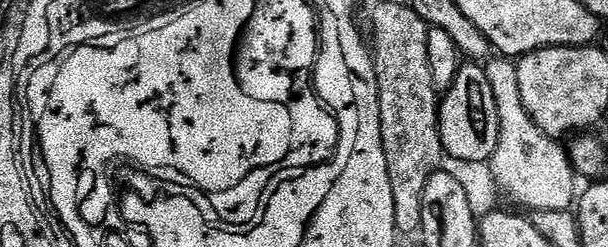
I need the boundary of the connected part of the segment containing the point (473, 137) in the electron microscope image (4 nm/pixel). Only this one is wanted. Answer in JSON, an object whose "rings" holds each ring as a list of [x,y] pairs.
{"rings":[[[466,61],[455,76],[455,84],[443,95],[439,102],[441,116],[441,148],[457,162],[488,163],[499,144],[499,112],[495,108],[495,96],[491,93],[491,84],[487,84],[484,65]]]}

